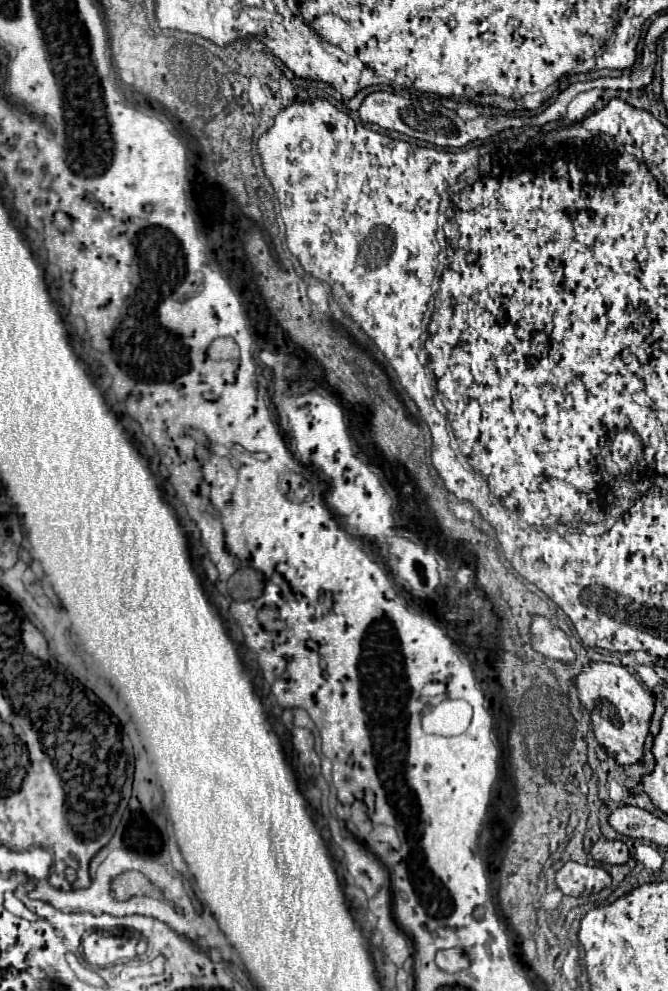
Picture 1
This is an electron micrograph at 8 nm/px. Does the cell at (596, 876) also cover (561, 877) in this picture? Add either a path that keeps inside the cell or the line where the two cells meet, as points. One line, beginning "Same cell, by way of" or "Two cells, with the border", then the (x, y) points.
Same cell, by way of (567, 868)

